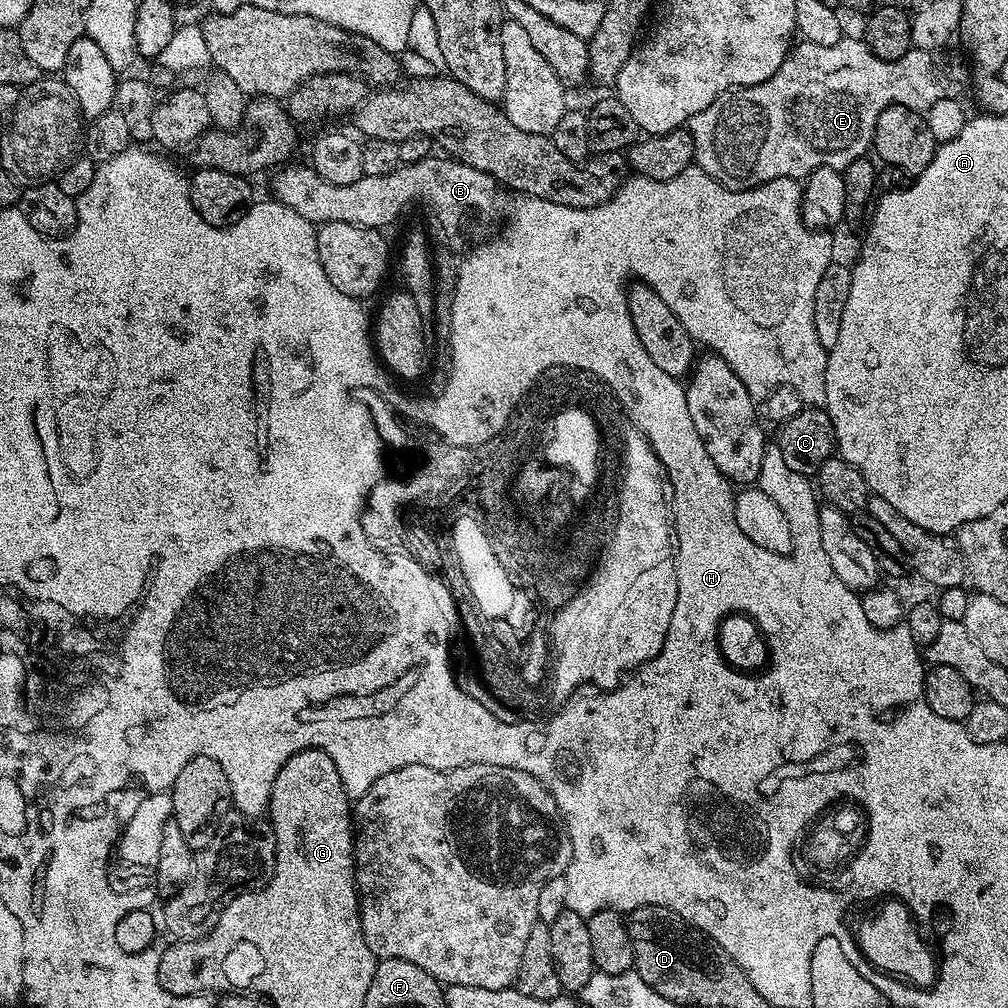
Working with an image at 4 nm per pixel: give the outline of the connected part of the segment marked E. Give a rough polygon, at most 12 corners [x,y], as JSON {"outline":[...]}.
{"outline":[[800,42],[686,127],[741,192],[843,170],[878,114],[969,84],[965,57]]}

